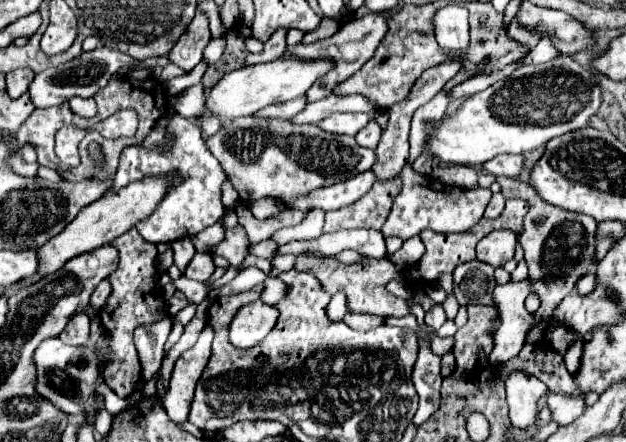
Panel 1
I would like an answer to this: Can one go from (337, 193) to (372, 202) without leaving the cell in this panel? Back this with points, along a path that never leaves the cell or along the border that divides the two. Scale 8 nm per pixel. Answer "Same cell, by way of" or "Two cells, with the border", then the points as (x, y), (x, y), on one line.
Two cells, with the border (326, 212), (335, 212), (344, 206), (357, 202), (378, 181)

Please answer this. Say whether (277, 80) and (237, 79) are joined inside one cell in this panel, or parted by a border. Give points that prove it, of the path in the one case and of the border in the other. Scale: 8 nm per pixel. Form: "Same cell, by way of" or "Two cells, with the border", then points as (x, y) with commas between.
Same cell, by way of (257, 78)

